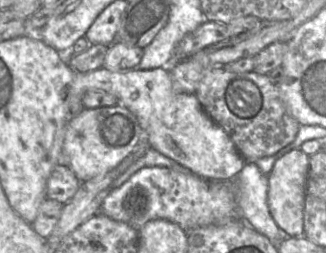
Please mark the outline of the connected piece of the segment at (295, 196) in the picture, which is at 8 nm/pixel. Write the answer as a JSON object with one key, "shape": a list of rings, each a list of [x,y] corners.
{"shape":[[[295,148],[279,158],[268,174],[267,202],[270,214],[279,228],[290,237],[304,236],[303,215],[309,158],[300,148]]]}

